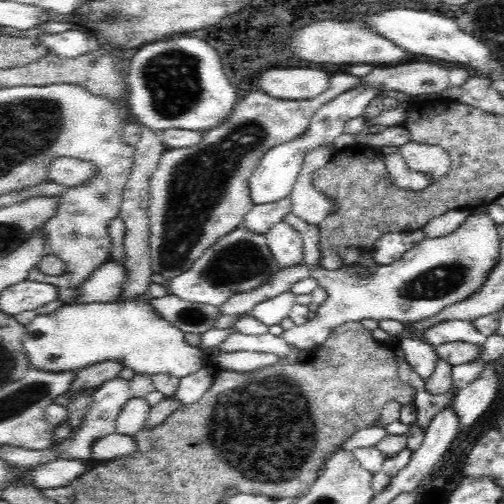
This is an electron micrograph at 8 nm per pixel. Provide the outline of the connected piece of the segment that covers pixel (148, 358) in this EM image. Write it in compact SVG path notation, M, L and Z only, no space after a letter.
M142 295L134 300L115 300L112 303L79 304L71 302L52 314L36 316L25 326L23 349L30 359L30 366L46 371L79 371L87 366L107 360L118 360L137 374L148 376L166 374L178 379L196 374L208 366L208 358L197 346L184 341L184 331L162 319L152 307L151 297Z

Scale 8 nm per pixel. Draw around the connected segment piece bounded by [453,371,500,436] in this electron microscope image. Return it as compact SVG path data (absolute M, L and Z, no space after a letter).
M488 371L472 382L469 386L453 397L454 411L458 415L459 436L464 434L464 430L472 430L474 422L488 410L492 401L498 394L498 377L493 371Z

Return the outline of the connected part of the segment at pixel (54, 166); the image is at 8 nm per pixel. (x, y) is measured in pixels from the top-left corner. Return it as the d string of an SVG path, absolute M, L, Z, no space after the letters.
M60 156L50 164L48 180L62 186L74 187L92 180L96 172L98 172L98 167L90 161Z

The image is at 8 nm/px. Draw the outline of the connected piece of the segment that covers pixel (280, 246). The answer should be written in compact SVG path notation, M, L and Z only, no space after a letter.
M284 219L272 225L264 235L281 270L305 263L304 255L307 252L302 235Z

